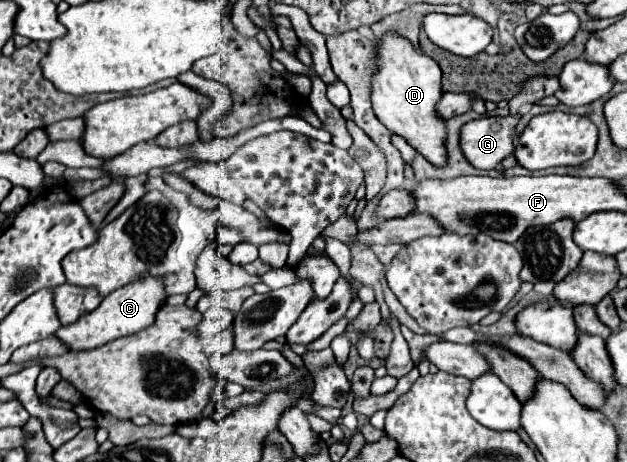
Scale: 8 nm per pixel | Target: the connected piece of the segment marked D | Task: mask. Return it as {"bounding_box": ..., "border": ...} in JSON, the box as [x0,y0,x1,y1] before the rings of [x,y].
{"bounding_box":[372,34,446,166],"border":[[[396,34],[384,36],[378,50],[378,62],[380,70],[374,74],[372,88],[374,114],[392,134],[404,138],[432,166],[446,166],[446,120],[436,110],[436,104],[444,94],[440,86],[440,66]]]}

